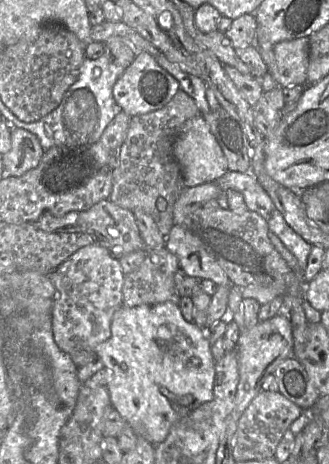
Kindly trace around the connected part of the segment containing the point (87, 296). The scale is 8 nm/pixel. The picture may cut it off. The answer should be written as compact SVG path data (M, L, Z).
M94 243L76 251L49 276L55 287L52 308L54 339L79 368L97 359L96 347L111 336L113 315L123 305L125 274L119 259Z

